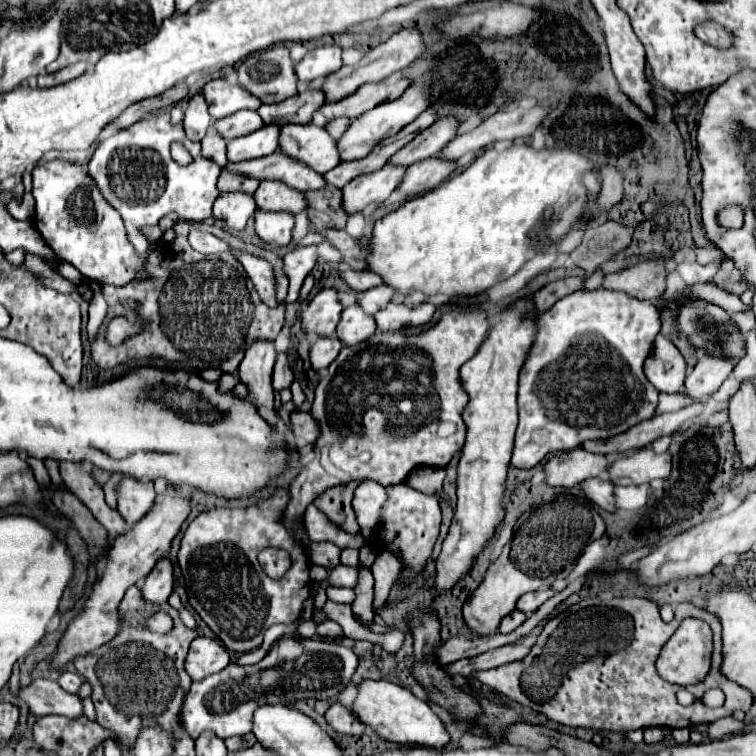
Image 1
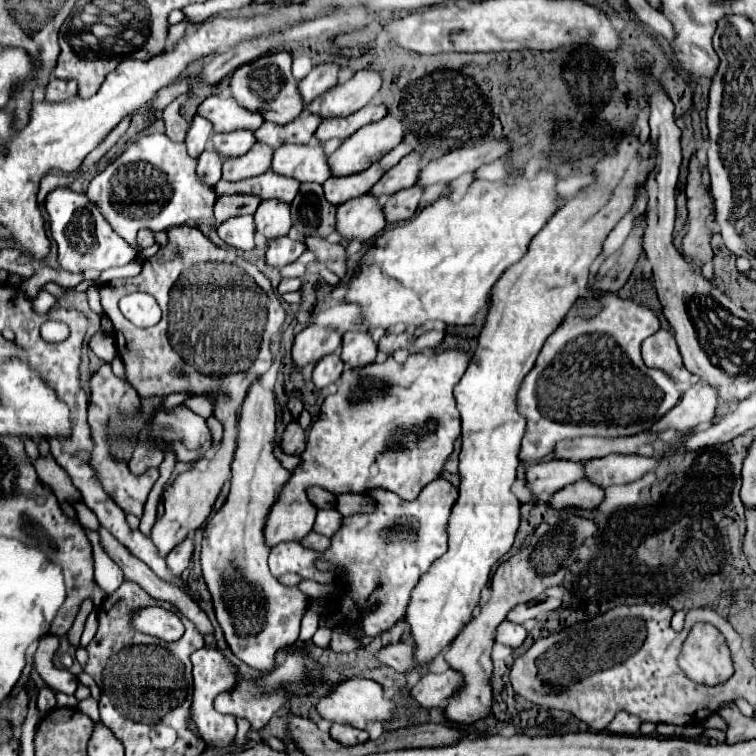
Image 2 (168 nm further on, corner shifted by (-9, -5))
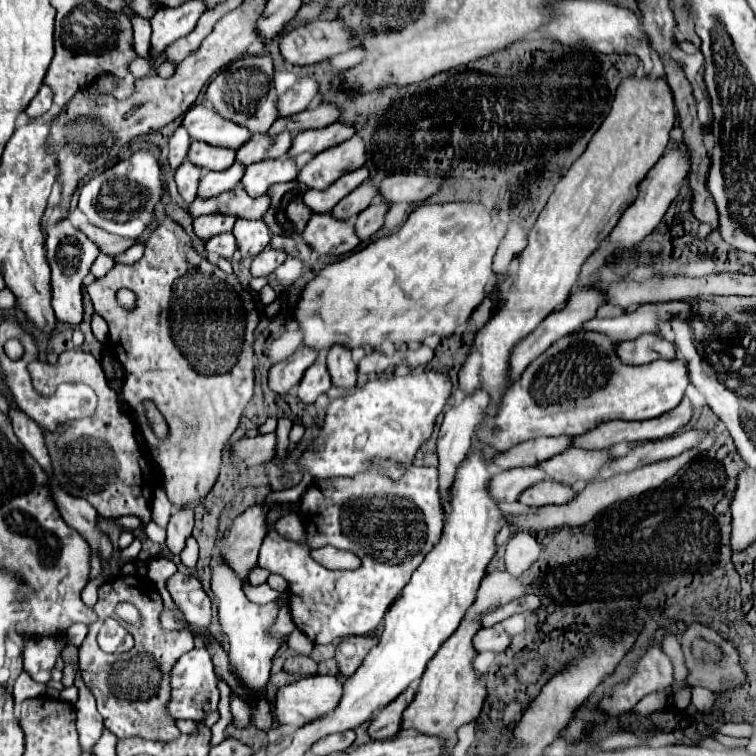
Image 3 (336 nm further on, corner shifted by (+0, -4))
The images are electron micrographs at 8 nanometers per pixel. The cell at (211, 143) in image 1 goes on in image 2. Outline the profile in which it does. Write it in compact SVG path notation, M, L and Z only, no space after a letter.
M208 147L200 157L198 157L198 179L202 183L206 183L208 187L214 187L214 183L218 183L220 175L222 175L222 157Z

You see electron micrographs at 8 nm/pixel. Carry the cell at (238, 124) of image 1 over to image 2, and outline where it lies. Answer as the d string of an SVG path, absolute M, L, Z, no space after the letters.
M234 131L234 133L214 133L210 137L214 151L222 157L240 157L246 155L256 143L252 131Z

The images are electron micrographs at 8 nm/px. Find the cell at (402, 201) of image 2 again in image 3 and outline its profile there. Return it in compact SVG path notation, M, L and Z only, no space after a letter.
M377 200L373 202L365 212L361 212L357 216L357 222L355 222L355 230L357 230L357 236L361 240L367 240L369 236L373 236L385 222L385 214L389 212L391 204L387 200Z

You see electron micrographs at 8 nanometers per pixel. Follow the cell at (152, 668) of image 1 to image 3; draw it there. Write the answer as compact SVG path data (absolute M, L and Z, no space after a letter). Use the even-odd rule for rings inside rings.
M119 574L113 580L107 580L99 588L99 602L95 604L95 614L99 618L113 616L117 618L123 628L127 628L133 638L135 646L129 652L123 654L107 654L97 646L97 632L101 628L101 620L93 622L89 626L89 634L85 642L79 646L79 672L85 682L85 686L91 690L91 694L97 700L97 710L103 716L105 726L119 738L143 738L143 740L161 740L161 742L171 742L181 736L175 720L167 712L167 704L171 698L171 668L183 656L185 652L193 650L193 634L187 630L179 632L167 632L161 628L161 612L163 612L163 602L161 596L155 588L155 584L147 576L127 576ZM121 602L129 602L137 606L143 624L141 626L131 626L125 624L115 614L115 606Z

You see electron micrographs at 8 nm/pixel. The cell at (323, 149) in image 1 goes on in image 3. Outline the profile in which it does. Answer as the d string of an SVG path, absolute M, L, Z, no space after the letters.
M291 156L275 158L275 160L261 160L245 170L241 184L251 196L261 196L273 184L295 180L297 174L299 174L299 168Z

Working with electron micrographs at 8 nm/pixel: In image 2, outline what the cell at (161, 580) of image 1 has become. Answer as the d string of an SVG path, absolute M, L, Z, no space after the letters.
M188 537L182 543L178 543L178 547L174 547L174 551L170 551L170 555L166 555L166 563L174 575L182 575L182 571L190 565L192 551L194 551L194 543Z

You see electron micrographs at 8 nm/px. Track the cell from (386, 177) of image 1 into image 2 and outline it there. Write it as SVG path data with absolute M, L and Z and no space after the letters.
M370 195L350 199L336 207L336 231L342 239L368 241L384 229L382 205Z

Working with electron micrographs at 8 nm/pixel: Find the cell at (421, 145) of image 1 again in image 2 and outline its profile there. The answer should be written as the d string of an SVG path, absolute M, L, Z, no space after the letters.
M418 153L406 155L398 165L394 165L390 171L386 171L386 175L382 175L382 179L370 189L370 195L378 199L390 197L400 189L414 185L418 171L420 171L420 155Z

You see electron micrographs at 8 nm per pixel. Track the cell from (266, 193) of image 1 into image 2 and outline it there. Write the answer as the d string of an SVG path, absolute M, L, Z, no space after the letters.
M274 199L262 201L254 213L254 223L256 223L256 231L262 233L268 241L278 239L286 235L292 227L290 205Z

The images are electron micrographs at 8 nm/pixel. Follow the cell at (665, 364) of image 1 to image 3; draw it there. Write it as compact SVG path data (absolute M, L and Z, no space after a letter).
M641 334L635 340L627 340L617 350L625 364L649 364L653 360L675 360L675 348L659 334Z

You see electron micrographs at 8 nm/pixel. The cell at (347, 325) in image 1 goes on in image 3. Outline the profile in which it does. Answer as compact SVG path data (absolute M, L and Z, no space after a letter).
M331 346L327 352L327 368L335 386L351 390L357 384L357 364L353 362L351 348Z

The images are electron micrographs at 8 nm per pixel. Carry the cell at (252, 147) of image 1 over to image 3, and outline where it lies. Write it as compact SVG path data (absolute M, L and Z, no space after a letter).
M233 162L233 166L229 170L205 172L201 178L201 184L199 184L199 196L211 198L221 192L227 192L241 182L243 174L245 174L245 166L241 162Z

